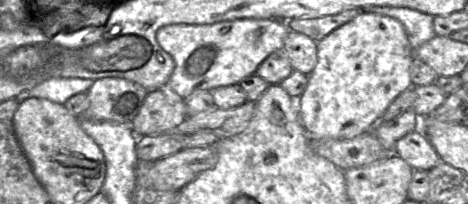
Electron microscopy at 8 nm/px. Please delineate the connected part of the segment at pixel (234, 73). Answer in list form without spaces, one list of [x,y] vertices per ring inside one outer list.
[[[238,19],[213,24],[171,24],[160,28],[156,39],[158,44],[169,53],[175,63],[173,73],[166,85],[167,88],[187,98],[196,90],[213,90],[222,86],[241,83],[254,75],[259,65],[273,52],[282,49],[290,30],[287,21],[277,19]]]

